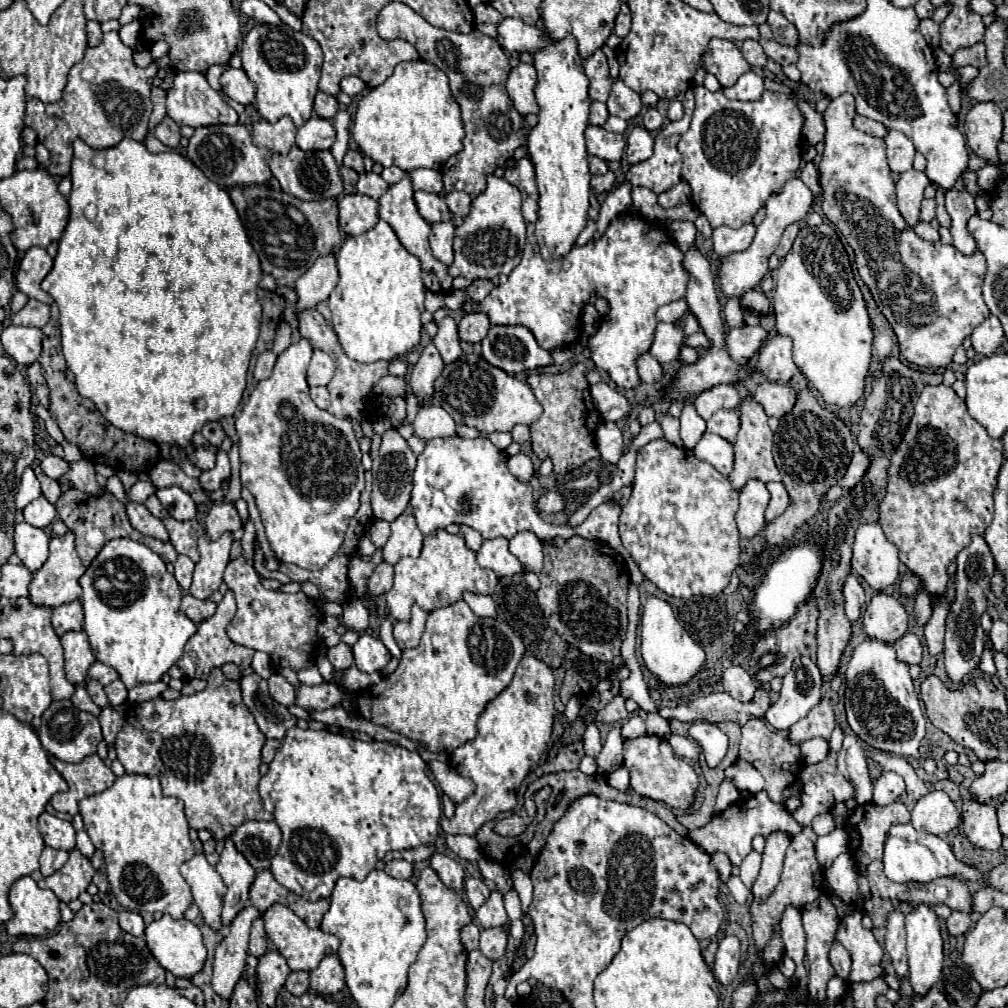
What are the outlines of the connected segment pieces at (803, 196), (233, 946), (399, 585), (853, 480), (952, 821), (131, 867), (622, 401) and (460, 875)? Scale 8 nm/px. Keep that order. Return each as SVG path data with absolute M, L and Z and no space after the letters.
M790 179L782 193L776 193L772 195L768 201L766 201L766 217L764 221L758 225L758 231L750 243L748 249L740 251L740 253L732 253L732 255L726 255L718 261L718 283L720 283L720 291L724 293L726 299L732 299L732 297L742 297L746 291L752 291L756 285L760 285L762 277L770 271L768 269L768 257L774 253L784 229L790 225L790 223L796 223L800 221L808 209L812 207L812 191L800 181L800 179Z
M252 905L242 909L226 929L222 943L216 947L212 987L222 999L230 999L234 985L244 973L248 957L248 935L256 917L260 917L260 913Z
M440 529L436 535L424 537L420 557L404 557L394 565L394 585L386 593L386 607L390 617L396 621L408 621L412 605L418 605L430 613L434 609L460 601L464 591L492 595L496 583L496 573L492 569L482 569L476 563L476 553L464 545L462 535L450 535Z
M856 451L856 453L852 455L852 461L850 461L848 469L846 469L846 475L840 479L838 485L840 485L842 489L852 489L852 487L864 477L868 465L870 465L870 457L868 457L864 451Z
M930 791L912 809L910 823L916 831L944 835L958 827L960 813L944 791Z
M122 775L110 789L82 799L80 815L94 847L104 853L106 875L118 903L136 913L160 911L182 919L192 893L178 867L194 855L184 803L162 795L156 777Z
M600 381L596 385L590 387L592 399L598 407L598 411L602 413L602 417L606 417L606 421L620 421L630 413L630 405L628 399L624 395L620 395L616 389L612 389L608 383Z
M434 853L430 859L430 867L436 871L436 875L440 877L440 881L446 887L450 887L454 891L464 889L464 869L454 859L450 859L442 853Z

